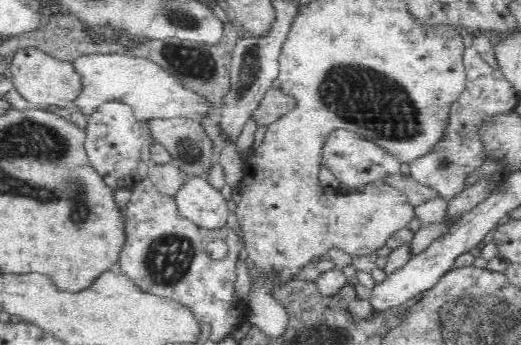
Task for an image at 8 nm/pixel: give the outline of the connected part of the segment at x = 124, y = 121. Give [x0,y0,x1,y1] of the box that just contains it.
[84,101,155,188]

